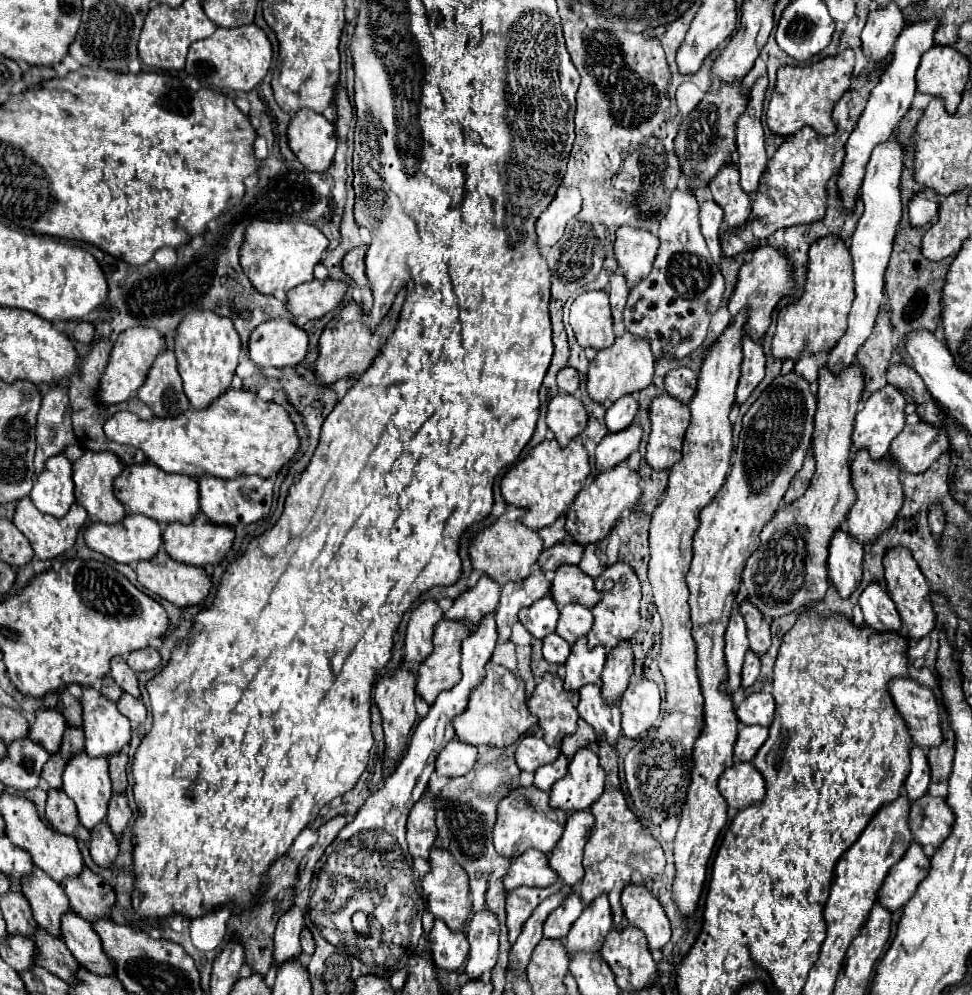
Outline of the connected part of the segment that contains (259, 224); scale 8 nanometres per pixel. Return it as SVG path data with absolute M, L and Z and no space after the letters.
M255 221L245 231L241 267L259 293L273 295L275 291L289 291L305 281L313 281L313 269L317 263L321 263L325 249L327 239L313 225L289 221Z

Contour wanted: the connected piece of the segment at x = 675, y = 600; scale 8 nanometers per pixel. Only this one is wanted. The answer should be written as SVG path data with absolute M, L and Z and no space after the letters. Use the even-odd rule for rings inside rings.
M737 313L735 321L725 329L711 353L705 357L699 371L697 393L689 403L691 425L685 433L683 459L669 471L669 485L665 501L653 511L649 529L649 581L657 611L663 621L663 643L659 653L659 669L665 677L665 709L659 727L651 735L643 735L635 741L633 749L625 757L625 779L637 813L649 819L653 825L663 823L669 815L681 817L681 809L687 799L689 779L693 773L693 745L701 735L703 721L703 695L699 677L695 671L695 641L691 637L689 619L689 589L685 577L691 567L691 543L693 533L699 527L699 511L711 503L713 495L721 489L727 471L731 467L731 421L729 413L735 403L735 389L741 369L741 331L747 321L747 313Z

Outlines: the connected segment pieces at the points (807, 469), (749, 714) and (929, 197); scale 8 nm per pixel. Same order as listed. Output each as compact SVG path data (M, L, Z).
M809 455L805 459L805 463L803 463L803 469L793 477L793 481L791 481L791 485L789 485L789 489L787 489L785 497L783 497L783 503L785 505L793 503L795 499L799 499L807 491L813 473L815 473L815 459L813 459L813 455Z
M751 693L739 707L737 717L743 725L765 725L769 727L775 715L775 699L771 693Z
M923 189L913 195L909 203L909 221L915 227L937 221L937 207L941 207L941 197L933 189Z

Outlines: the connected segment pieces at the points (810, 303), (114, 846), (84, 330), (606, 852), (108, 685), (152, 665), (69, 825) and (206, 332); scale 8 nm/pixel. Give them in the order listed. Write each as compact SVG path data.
M825 235L809 247L809 263L807 263L803 295L795 303L789 303L779 311L777 331L773 337L773 357L797 361L799 353L805 349L811 353L821 353L829 347L835 347L835 343L845 335L851 303L853 303L853 259L849 259L849 247L839 235Z
M107 823L97 825L91 831L91 857L99 867L111 867L119 855L119 843L115 839L115 835L109 831Z
M79 321L77 329L75 329L75 339L85 343L85 345L91 345L95 341L95 327L93 327L93 323Z
M605 739L599 741L599 763L607 771L605 779L605 791L603 795L593 803L591 813L595 815L595 829L585 845L585 877L579 885L579 895L585 905L591 905L599 895L607 895L611 903L613 923L615 929L623 929L623 907L621 907L621 893L627 885L645 885L647 879L655 879L663 873L665 857L661 845L653 839L651 833L643 829L643 825L637 821L633 811L627 807L627 801L621 791L619 783L619 771L617 771L617 751L611 747Z
M107 675L107 679L103 679L101 681L103 683L103 687L101 687L101 693L109 699L109 701L113 701L113 703L117 703L117 699L123 695L123 689L113 681L113 677L111 675Z
M147 647L147 649L141 649L141 651L133 651L133 653L127 655L127 665L135 673L153 671L153 669L157 669L161 665L161 655L153 647Z
M49 789L49 799L47 799L47 821L57 833L63 835L75 835L75 829L79 825L77 811L73 807L73 801L63 793Z
M193 311L185 315L181 325L177 327L173 351L177 357L185 395L189 397L193 409L201 411L231 387L231 379L239 365L241 339L231 319L219 317L211 311Z

